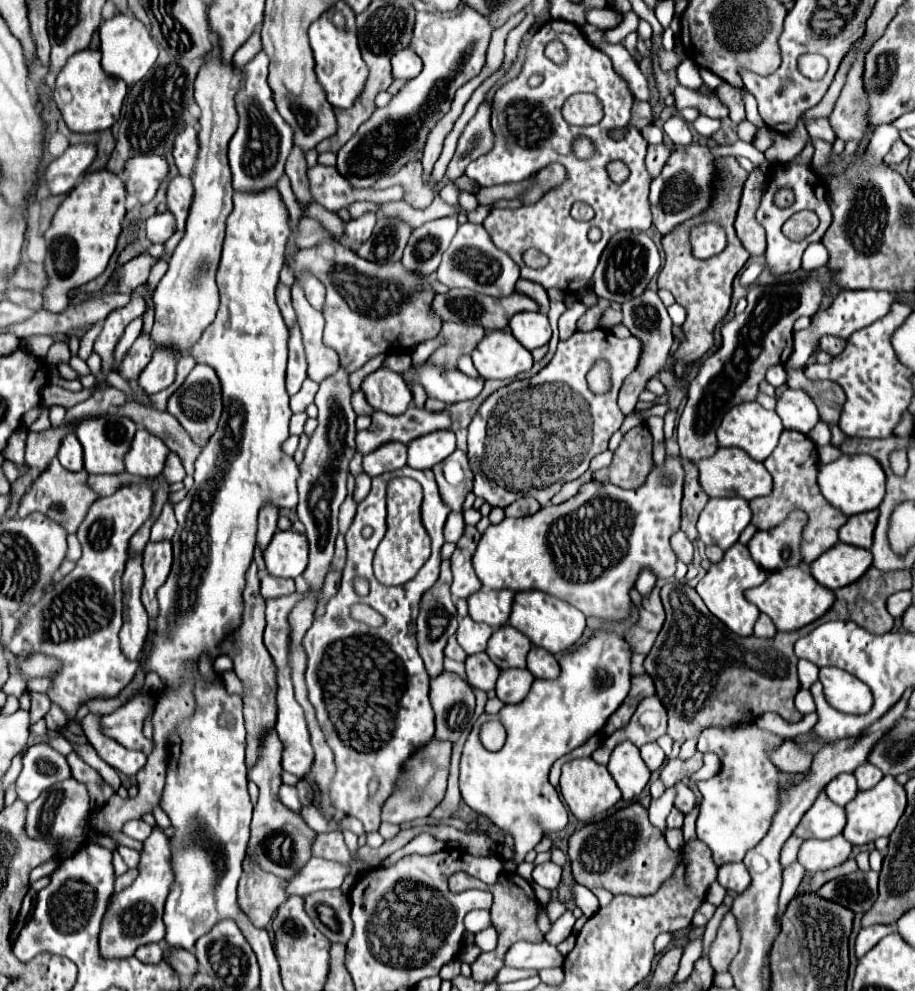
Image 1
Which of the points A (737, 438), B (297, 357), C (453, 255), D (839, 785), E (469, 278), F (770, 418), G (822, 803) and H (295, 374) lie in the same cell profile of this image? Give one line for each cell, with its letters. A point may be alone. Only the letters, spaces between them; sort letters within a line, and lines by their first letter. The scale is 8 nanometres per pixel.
A F
B H
C E
D
G

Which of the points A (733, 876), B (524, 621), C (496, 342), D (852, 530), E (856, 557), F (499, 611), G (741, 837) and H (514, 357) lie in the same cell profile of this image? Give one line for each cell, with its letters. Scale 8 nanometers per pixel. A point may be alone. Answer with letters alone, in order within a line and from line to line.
A
B
C H
D
E
F
G

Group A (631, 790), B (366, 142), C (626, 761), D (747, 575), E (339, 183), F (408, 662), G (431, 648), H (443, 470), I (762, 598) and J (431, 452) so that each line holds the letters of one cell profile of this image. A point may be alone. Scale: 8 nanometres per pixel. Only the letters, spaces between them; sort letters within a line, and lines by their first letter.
A C
B
D
E
F
G
H
I
J

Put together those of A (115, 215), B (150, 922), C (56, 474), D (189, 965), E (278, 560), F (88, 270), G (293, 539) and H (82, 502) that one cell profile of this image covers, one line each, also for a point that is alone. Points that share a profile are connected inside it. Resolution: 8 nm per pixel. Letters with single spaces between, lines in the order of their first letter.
A F
B
C H
D
E G

